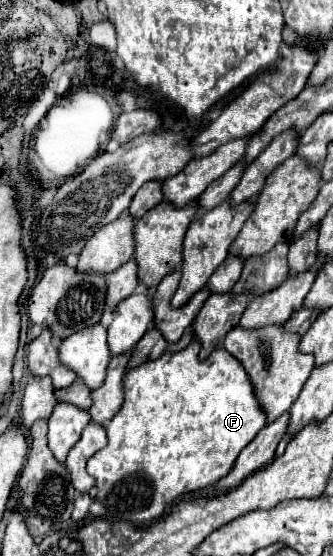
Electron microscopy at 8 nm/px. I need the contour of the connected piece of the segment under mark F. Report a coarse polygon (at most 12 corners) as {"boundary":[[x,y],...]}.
{"boundary":[[200,341],[126,373],[96,499],[130,523],[226,477],[266,425]]}

